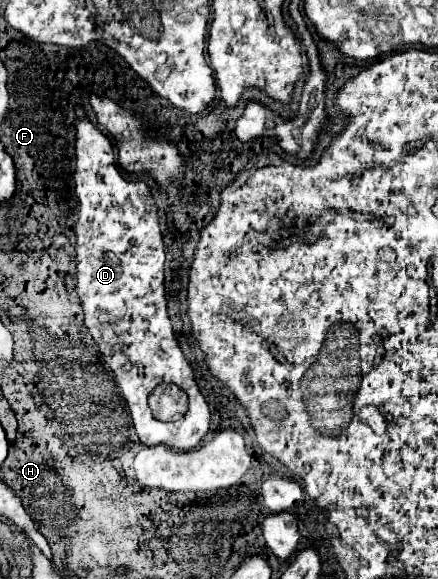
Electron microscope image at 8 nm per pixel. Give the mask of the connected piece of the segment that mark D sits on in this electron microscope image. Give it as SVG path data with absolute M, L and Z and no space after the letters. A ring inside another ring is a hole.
M76 104L76 144L74 144L74 198L78 220L74 224L76 234L76 290L84 306L84 324L98 344L106 364L112 368L116 376L116 384L122 390L122 396L128 404L138 440L146 446L162 444L166 448L176 450L194 450L200 446L210 426L210 410L200 394L192 368L188 366L176 338L172 332L172 324L166 312L164 298L164 242L160 232L158 206L150 194L150 188L142 180L128 180L126 174L118 168L114 158L114 148L106 134L100 132L96 124L90 122L82 104ZM170 382L180 386L188 396L188 412L178 422L162 422L152 416L148 406L150 392L162 384Z

